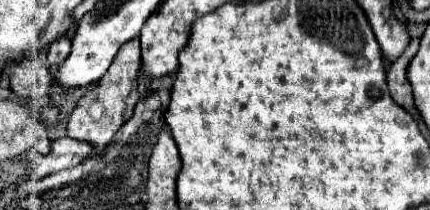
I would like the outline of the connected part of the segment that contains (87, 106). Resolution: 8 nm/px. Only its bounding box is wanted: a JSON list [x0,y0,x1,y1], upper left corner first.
[68,38,140,154]

